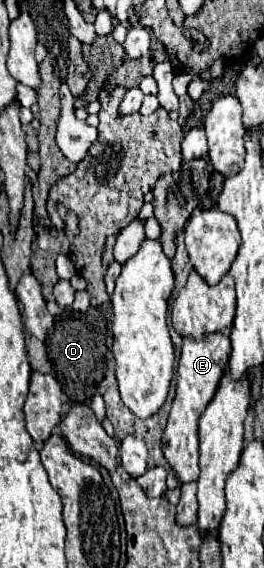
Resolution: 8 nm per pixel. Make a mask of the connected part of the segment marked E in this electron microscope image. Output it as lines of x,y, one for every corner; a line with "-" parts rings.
222,332
206,334
202,340
186,338
178,362
178,378
176,378
176,398
170,408
170,416
162,434
162,454
176,472
178,484
196,482
198,480
198,418
214,398
220,378
226,372
226,364
230,358
230,338

